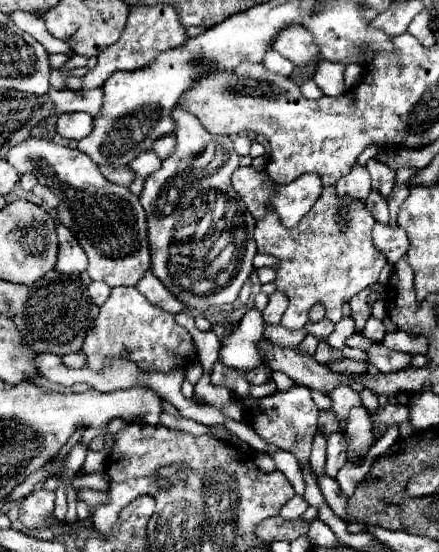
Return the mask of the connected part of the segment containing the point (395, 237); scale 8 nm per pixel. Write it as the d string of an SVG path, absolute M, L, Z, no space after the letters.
M377 222L373 228L373 242L387 256L391 264L395 264L407 252L407 246L409 246L409 240L403 228L399 228L397 224L391 226L391 224Z

